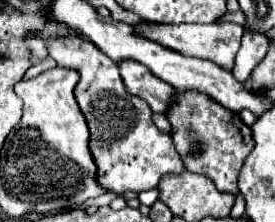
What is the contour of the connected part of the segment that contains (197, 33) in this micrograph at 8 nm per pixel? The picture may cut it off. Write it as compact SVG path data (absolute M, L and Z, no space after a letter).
M183 23L183 25L153 25L153 27L139 25L139 27L135 27L135 31L145 35L147 39L161 43L163 47L169 47L173 51L181 51L183 55L209 59L227 71L231 71L235 65L235 55L239 51L241 35L243 35L243 27L235 25L235 23L211 23L211 25Z

